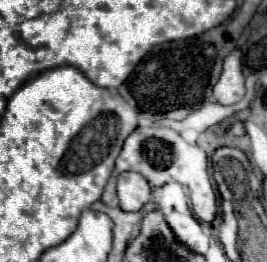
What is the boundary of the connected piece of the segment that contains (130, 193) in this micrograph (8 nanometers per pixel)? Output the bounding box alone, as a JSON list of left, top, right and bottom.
[117,173,151,211]

